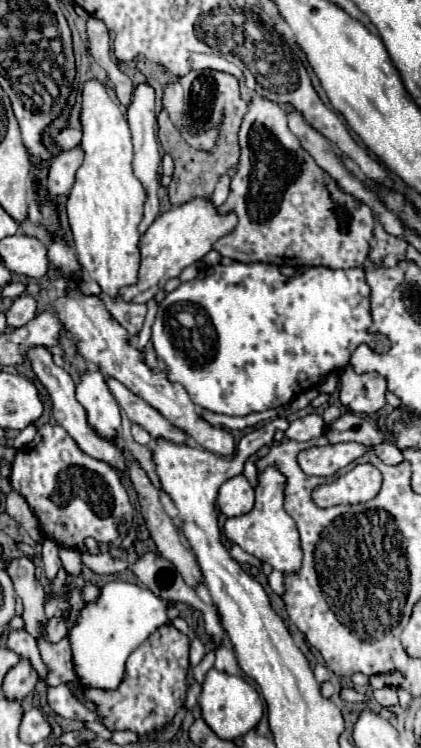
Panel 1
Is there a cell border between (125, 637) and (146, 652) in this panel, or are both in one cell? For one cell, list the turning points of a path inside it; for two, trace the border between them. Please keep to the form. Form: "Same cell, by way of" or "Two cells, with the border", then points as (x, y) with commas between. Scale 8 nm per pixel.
Two cells, with the border (84, 692), (92, 688), (117, 690), (125, 676), (126, 662), (133, 654), (133, 651), (141, 643), (144, 643), (161, 625), (166, 625), (170, 622)

